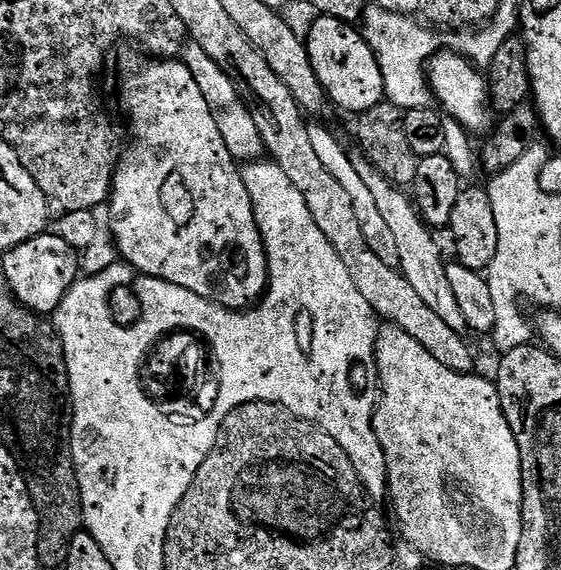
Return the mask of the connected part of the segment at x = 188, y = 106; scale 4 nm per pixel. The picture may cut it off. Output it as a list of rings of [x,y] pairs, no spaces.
[[[129,53],[121,61],[121,101],[129,116],[129,146],[120,150],[117,170],[113,172],[111,200],[107,205],[107,209],[113,212],[113,217],[117,220],[112,223],[111,229],[120,260],[138,274],[175,283],[175,287],[187,287],[187,291],[195,291],[195,295],[203,295],[203,299],[214,301],[224,309],[244,311],[265,296],[265,290],[269,287],[269,264],[261,232],[255,223],[251,195],[247,195],[247,187],[241,178],[241,169],[238,162],[234,161],[231,151],[227,151],[227,143],[223,143],[223,135],[219,135],[219,126],[215,124],[215,115],[211,115],[211,107],[207,107],[207,99],[203,99],[203,91],[199,91],[195,79],[191,79],[191,71],[187,71],[184,60],[150,59],[137,53]]]

